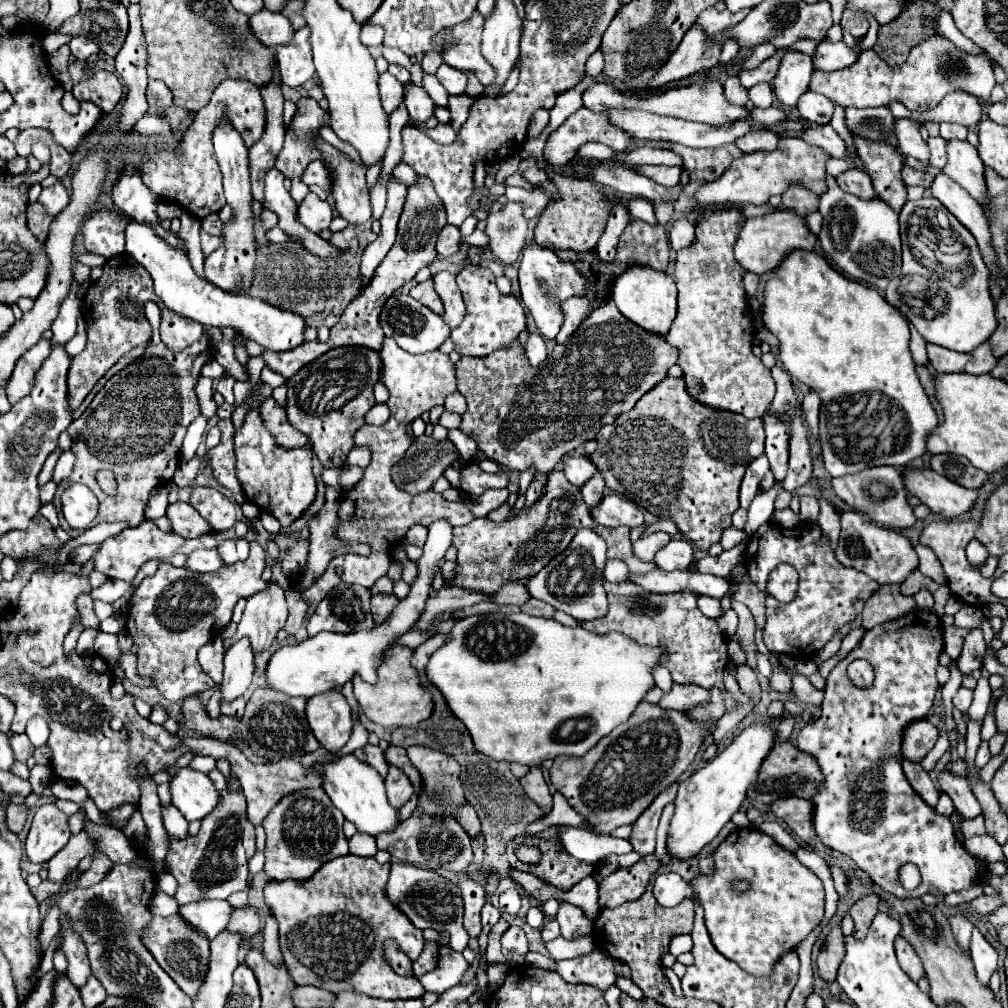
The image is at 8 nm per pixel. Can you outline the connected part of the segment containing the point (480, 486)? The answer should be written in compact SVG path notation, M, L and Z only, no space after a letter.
M470 461L462 467L460 471L460 491L466 493L466 495L472 495L472 497L478 497L482 495L484 491L488 489L502 489L502 487L508 487L508 477L506 473L502 471L500 475L490 475L490 473L484 473L480 467L478 467L478 461Z

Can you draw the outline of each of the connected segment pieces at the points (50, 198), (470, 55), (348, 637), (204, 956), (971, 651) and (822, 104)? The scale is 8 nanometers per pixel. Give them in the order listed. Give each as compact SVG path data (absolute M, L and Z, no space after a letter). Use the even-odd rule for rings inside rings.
M56 181L52 187L42 189L42 193L40 193L40 199L38 199L38 201L48 209L48 213L58 215L58 213L68 205L70 195L68 195L68 191L66 191L64 183L62 183L62 181Z
M478 11L472 15L472 21L464 21L464 25L452 27L452 35L460 37L458 45L446 49L442 53L444 63L452 65L460 71L472 71L482 83L492 81L492 67L484 61L480 53L480 33L482 33L484 19L480 19ZM456 29L456 31L454 31Z
M436 521L436 525L428 529L424 555L416 563L418 575L410 585L408 597L398 601L398 605L392 609L392 613L388 615L384 623L374 625L372 629L366 629L366 631L356 631L356 633L326 633L324 631L298 645L280 647L268 663L268 671L266 671L268 687L274 691L288 693L292 697L310 699L318 693L326 693L330 689L342 687L344 683L352 681L356 675L360 675L366 683L378 683L376 671L382 665L384 657L388 657L390 649L394 647L394 641L398 641L404 633L408 633L422 617L426 599L430 597L432 581L440 569L440 559L444 557L450 545L452 545L452 525L448 525L448 521Z
M178 915L170 917L152 917L152 921L142 929L140 939L144 947L154 955L158 965L178 983L178 987L188 995L196 997L198 987L204 981L204 973L208 971L208 957L210 957L210 943L200 937L200 933L192 933L188 925Z
M974 629L968 633L966 641L964 641L964 649L962 655L958 657L958 667L962 671L962 675L970 675L972 671L982 667L982 659L986 653L986 643L982 637L980 629Z
M808 91L808 93L804 93L804 97L800 97L798 111L800 111L802 119L806 119L806 121L818 123L818 125L826 125L832 119L834 103L830 99L826 99L824 95Z

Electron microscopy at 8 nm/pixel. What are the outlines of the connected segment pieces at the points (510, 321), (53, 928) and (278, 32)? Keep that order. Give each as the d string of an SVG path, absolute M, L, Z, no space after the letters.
M464 265L462 273L456 277L458 287L464 295L466 303L466 317L460 327L452 329L452 341L460 355L472 355L472 357L486 357L496 349L504 349L512 343L514 337L520 335L520 331L526 329L526 315L520 305L520 301L514 295L502 295L496 289L494 275L486 267L476 265Z
M48 907L48 913L46 913L46 919L42 923L42 937L40 937L40 945L42 947L42 953L44 953L47 947L52 941L52 937L60 931L60 923L58 923L58 907Z
M262 9L250 17L250 25L252 33L256 33L256 37L260 37L260 41L268 47L292 43L294 27L282 13L270 13L268 9Z

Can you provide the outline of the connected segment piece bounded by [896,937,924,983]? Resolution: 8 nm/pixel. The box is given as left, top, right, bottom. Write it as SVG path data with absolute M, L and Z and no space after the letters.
M896 937L896 957L900 967L908 973L908 977L912 977L912 981L920 981L920 977L924 977L924 967L920 957L916 955L914 947L904 939L904 937Z

